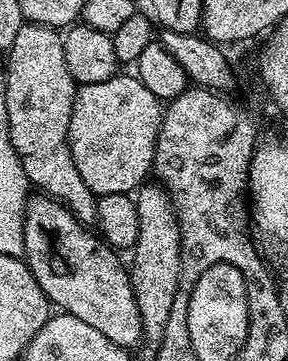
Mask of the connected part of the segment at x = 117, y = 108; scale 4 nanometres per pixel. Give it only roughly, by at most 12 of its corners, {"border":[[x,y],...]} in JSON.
{"border":[[135,74],[77,86],[68,144],[97,197],[152,171],[161,114]]}

